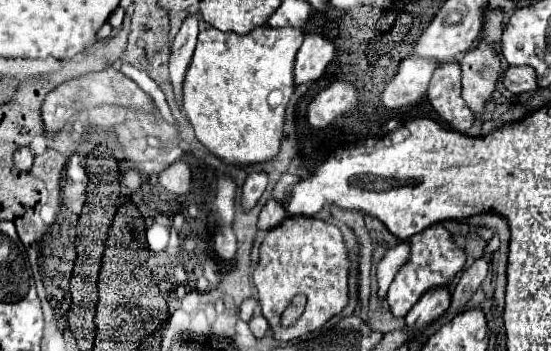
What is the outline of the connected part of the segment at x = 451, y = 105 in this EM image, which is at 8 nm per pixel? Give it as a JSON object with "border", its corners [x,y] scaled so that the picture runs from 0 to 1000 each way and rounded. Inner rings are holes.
{"border":[[[815,174],[789,197],[779,236],[779,288],[786,311],[833,379],[844,379],[858,356],[855,311],[837,276],[837,191]]]}

